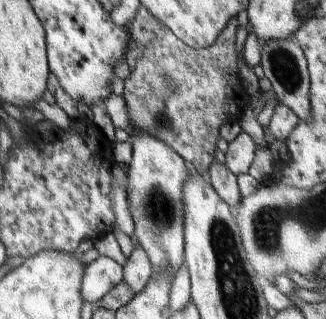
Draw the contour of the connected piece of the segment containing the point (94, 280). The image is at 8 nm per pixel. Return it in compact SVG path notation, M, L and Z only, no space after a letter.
M99 256L84 268L80 284L83 301L102 302L105 295L123 279L123 266L108 256Z

